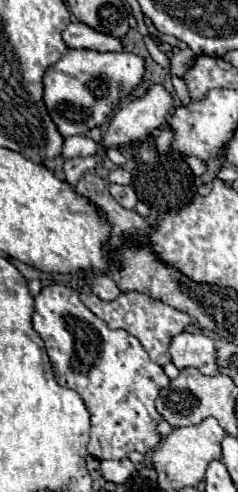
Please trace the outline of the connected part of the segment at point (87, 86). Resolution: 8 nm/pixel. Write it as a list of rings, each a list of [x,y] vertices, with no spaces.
[[[68,50],[68,54],[44,74],[44,102],[48,114],[62,136],[86,134],[88,130],[102,126],[118,102],[142,84],[144,70],[144,58],[132,52]]]

